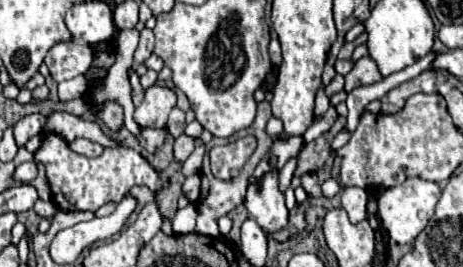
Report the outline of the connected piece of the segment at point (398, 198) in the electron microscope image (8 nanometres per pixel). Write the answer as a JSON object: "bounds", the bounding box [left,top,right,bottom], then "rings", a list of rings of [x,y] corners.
{"bounds":[377,177,441,245],"rings":[[[419,177],[407,179],[403,185],[385,189],[377,199],[377,215],[383,223],[383,227],[387,229],[389,237],[395,239],[399,245],[413,243],[413,239],[425,229],[427,221],[433,217],[435,205],[439,201],[439,193],[441,193],[441,189],[437,183],[423,181]]]}

